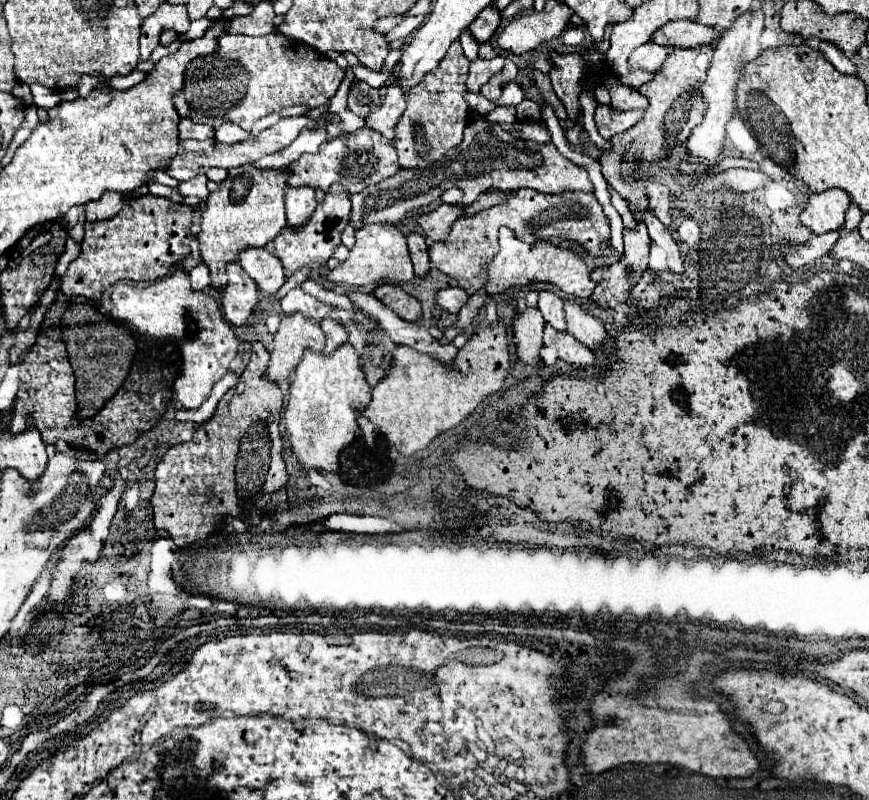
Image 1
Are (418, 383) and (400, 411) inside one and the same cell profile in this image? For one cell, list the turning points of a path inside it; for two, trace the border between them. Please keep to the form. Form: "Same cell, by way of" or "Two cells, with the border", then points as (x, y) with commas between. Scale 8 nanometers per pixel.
Same cell, by way of (403, 396)

